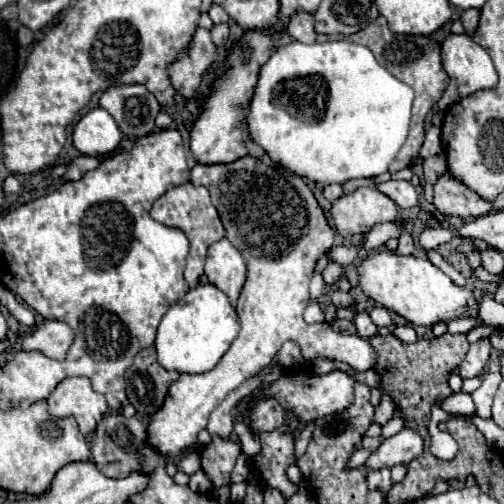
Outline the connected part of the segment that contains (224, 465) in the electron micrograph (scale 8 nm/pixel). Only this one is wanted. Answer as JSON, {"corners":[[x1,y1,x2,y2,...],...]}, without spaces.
{"corners":[[214,436,208,446,202,450,202,470,212,480,214,488,230,484,230,474,236,464,236,458,240,456,240,444,224,440,220,436]]}

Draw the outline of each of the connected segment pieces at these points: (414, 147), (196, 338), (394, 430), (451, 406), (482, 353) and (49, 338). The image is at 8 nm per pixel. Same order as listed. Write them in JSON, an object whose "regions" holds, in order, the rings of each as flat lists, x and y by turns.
{"regions":[[[378,16,368,28,364,28,364,30,352,34,352,36,346,36,346,38,350,38,356,44,368,46,372,50,374,58,380,62,380,66,384,66,392,76,396,76,398,80,402,80,404,84,408,84,414,90,414,94,416,94,414,106,412,106,410,134,408,134,406,144,402,146,400,154,392,162,390,172,396,172,400,168,406,168,408,162,410,162,410,158,420,150,420,146,424,142,424,120,426,120,426,114,442,98,442,94,444,94,444,90,448,86,448,80,450,80,448,74,442,68,440,46,434,44,428,36,408,36,408,34,394,34,394,32,390,32,384,16]],[[200,284,174,304,162,318,156,334,158,362,166,370,200,374,212,370,224,352,230,348,232,340,240,330,236,308,230,304,228,296,212,284]],[[396,414,392,416,392,420,382,428,382,438,390,438,390,436,398,434,398,432,404,428,404,418,402,418,402,420,400,420,400,418,402,418,400,414,398,414,398,416,396,416]],[[458,392,458,394,448,396,442,402,442,408,446,412,456,412,456,414,466,414,466,416,472,416,476,412,476,406,474,406,470,394,464,394,464,392]],[[482,338,482,340,474,342,474,344,470,346,468,354,466,354,466,366,460,366,460,368,458,368,458,370,460,370,460,376,462,376,462,378,474,378,474,376,478,376,480,370,484,368,484,364,486,364,488,358,490,358,490,350,492,350,490,340]],[[44,320,34,334,22,342,22,350,36,350,52,360,64,360,66,352,74,340,74,332,66,322]]]}

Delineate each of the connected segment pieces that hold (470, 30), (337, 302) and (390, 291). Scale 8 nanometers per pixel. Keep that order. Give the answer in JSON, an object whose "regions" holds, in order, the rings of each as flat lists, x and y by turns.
{"regions":[[[472,8,472,10,466,10,466,12,462,14,462,24,464,24,468,36,474,34,474,30,476,30,476,26,478,26,478,18,480,18,480,12,474,10,474,8]],[[336,290,334,294,332,294,332,304,336,306,336,308,342,308,342,306,352,306,354,304,354,298,350,296,350,292,342,292,342,290]],[[378,250,370,254,358,266,360,288,384,308,400,314,414,326,434,326,438,322,452,322,456,318,476,318,478,302,470,288,458,286,426,258,396,256,390,250]]]}

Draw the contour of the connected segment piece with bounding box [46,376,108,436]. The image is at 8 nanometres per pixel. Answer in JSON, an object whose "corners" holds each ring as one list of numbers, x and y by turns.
{"corners":[[72,376,64,378,54,392,48,396,48,412,58,418,74,416,80,432,84,436,92,434,96,424,108,412,106,398,92,388,88,378]]}

